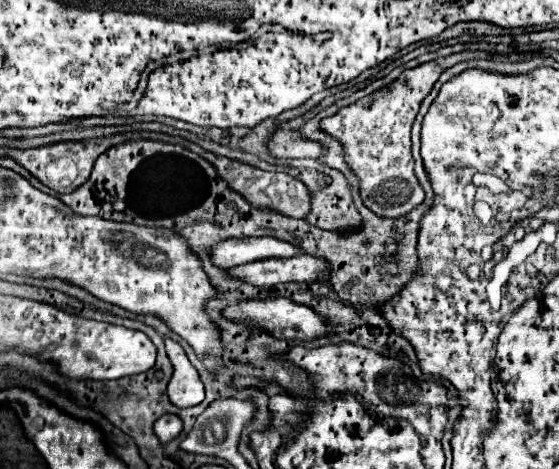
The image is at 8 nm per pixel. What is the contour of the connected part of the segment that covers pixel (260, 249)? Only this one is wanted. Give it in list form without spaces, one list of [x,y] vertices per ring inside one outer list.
[[[277,237],[227,239],[211,249],[213,263],[223,269],[261,261],[267,257],[293,257],[293,255],[305,255],[305,249],[301,245],[293,245]]]

